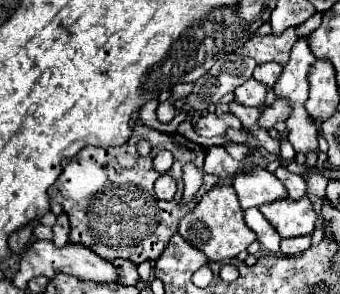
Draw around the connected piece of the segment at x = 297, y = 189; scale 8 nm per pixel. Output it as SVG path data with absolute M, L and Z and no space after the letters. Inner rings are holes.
M279 166L275 171L275 176L283 182L291 200L301 200L305 196L305 178L303 176L291 174L285 166Z

